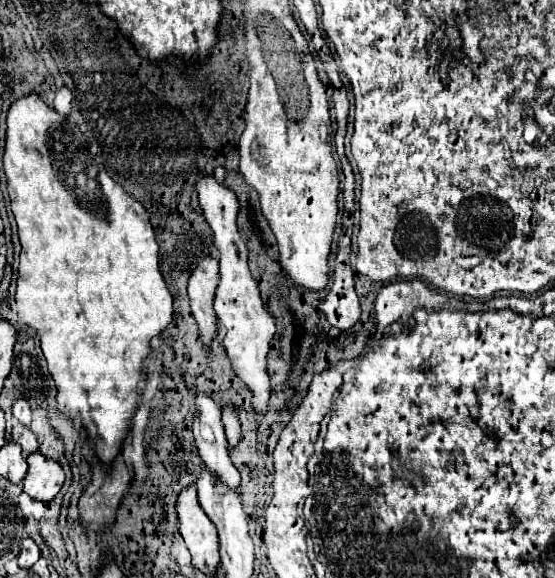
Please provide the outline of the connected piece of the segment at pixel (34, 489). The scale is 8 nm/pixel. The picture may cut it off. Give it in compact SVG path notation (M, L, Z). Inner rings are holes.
M39 452L29 454L27 464L29 464L29 470L23 478L23 492L27 492L33 500L51 502L61 490L65 480L61 466Z

